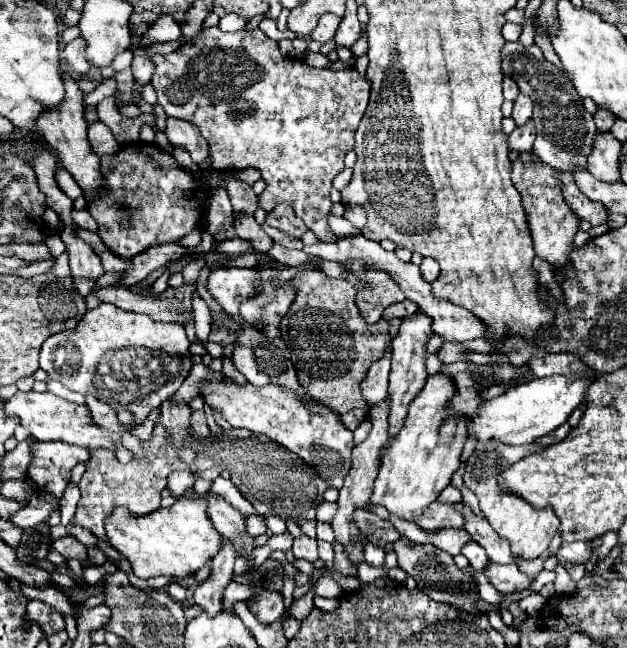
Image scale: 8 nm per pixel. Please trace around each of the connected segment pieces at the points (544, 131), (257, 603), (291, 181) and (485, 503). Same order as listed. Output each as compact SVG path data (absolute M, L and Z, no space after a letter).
M506 42L502 48L502 66L504 74L512 76L520 92L534 100L534 124L538 130L538 138L534 142L534 152L538 158L562 172L574 172L576 168L586 168L586 158L592 150L592 142L596 136L596 126L592 114L584 108L582 98L574 90L572 84L564 80L564 76L550 64L542 50L534 46L522 46L520 42Z
M264 590L254 602L246 600L246 604L248 604L248 610L256 616L256 620L266 626L284 616L284 600L280 592Z
M218 26L194 36L190 42L184 42L172 54L152 54L152 60L156 64L156 72L150 84L158 94L158 104L168 116L198 126L200 134L210 144L210 164L214 170L232 172L256 168L268 184L260 194L260 206L266 212L270 212L276 204L290 204L296 216L302 218L320 240L338 240L326 220L332 208L330 190L332 178L344 168L344 154L354 148L354 134L368 106L370 82L362 74L354 68L338 72L312 68L300 58L280 56L278 42L270 40L260 30L238 30L226 34Z
M486 442L476 446L474 456L468 460L466 466L466 474L464 474L464 484L478 496L480 500L480 510L486 516L486 520L490 522L490 526L494 528L494 532L510 542L512 554L516 560L534 560L540 558L546 550L548 544L552 540L552 536L558 530L558 516L554 514L554 510L544 508L544 510L534 510L532 506L528 506L528 502L524 502L522 498L514 496L514 494L500 494L498 492L498 476L514 464L516 458L522 458L526 454L532 452L540 452L542 446L538 444L530 444L530 446L504 446L504 444L496 444L496 442Z

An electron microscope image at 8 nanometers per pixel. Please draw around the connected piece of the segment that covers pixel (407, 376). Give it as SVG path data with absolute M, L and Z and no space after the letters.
M420 314L420 316L408 316L402 320L400 334L392 340L392 368L390 368L390 378L388 378L388 390L390 390L390 434L386 440L386 446L390 444L390 438L398 434L398 428L402 428L402 422L406 418L406 410L418 390L422 390L426 382L426 340L432 332L430 318Z

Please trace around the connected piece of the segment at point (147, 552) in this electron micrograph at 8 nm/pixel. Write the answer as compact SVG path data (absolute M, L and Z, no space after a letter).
M178 498L170 508L158 508L152 514L134 516L122 508L112 510L106 520L108 544L128 558L132 572L138 578L156 576L186 576L200 570L222 546L220 534L206 516L204 500Z

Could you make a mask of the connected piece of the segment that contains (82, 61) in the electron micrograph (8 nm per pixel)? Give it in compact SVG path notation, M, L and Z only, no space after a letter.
M80 36L74 42L66 44L66 48L62 50L62 58L70 66L70 70L78 76L84 76L90 70L90 64L86 62L86 56L84 56L84 50L86 50L86 42Z

